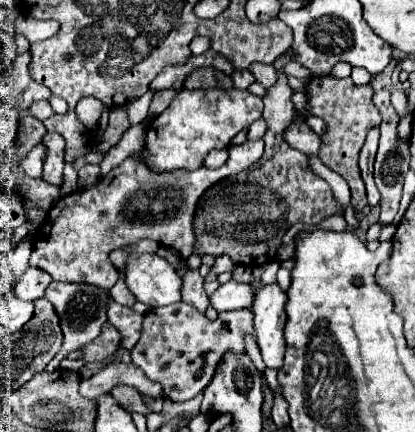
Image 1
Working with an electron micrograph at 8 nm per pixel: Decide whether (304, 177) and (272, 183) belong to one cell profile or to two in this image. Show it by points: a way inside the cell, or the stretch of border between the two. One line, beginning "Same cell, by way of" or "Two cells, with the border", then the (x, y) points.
Same cell, by way of (296, 170), (292, 179), (282, 190)

